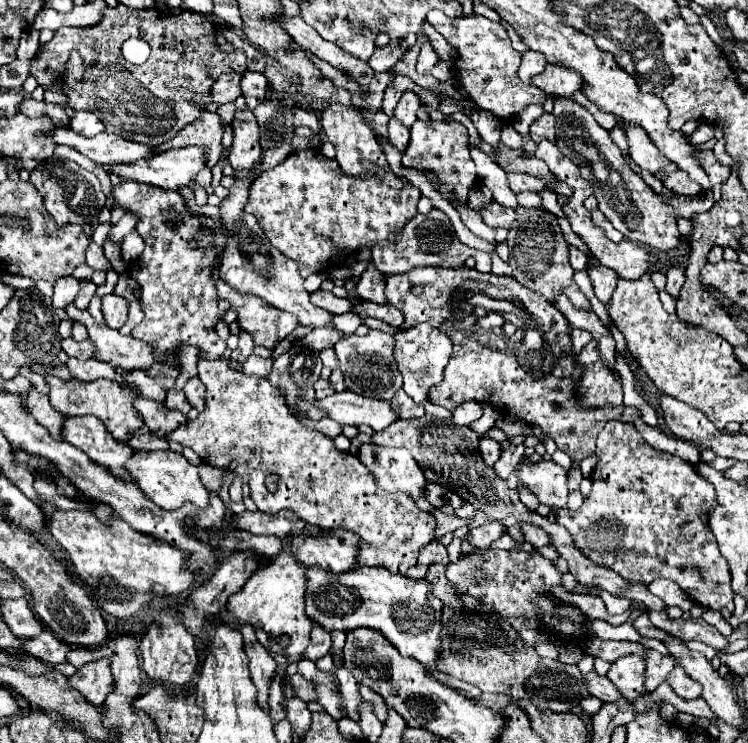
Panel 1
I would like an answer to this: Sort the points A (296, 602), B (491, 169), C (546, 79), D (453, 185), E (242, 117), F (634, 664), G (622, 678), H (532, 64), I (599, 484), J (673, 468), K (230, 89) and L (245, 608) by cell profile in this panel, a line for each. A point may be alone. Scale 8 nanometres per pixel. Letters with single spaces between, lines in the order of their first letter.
A L
B
C
D
E
F G
H
I J
K

